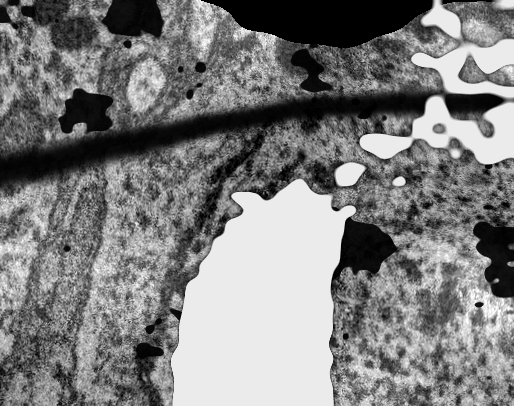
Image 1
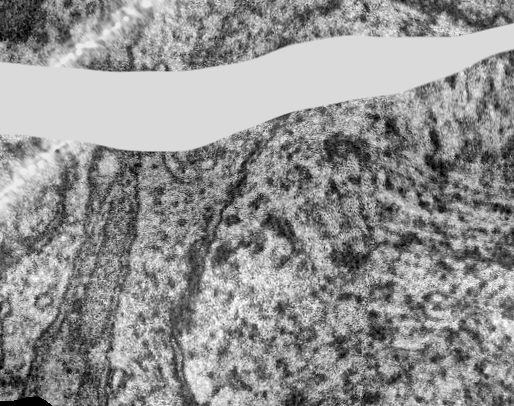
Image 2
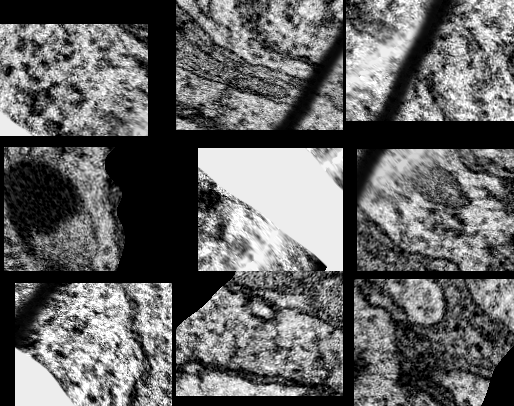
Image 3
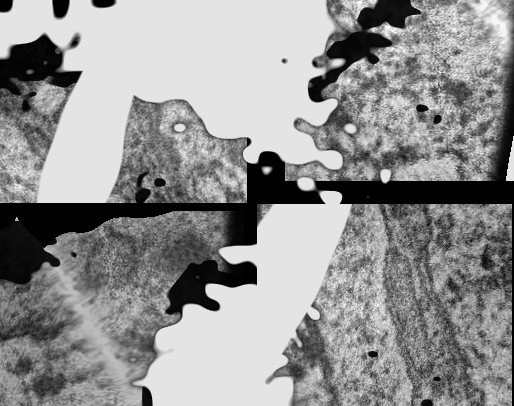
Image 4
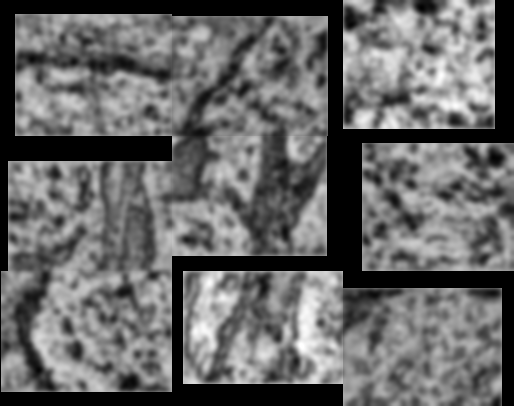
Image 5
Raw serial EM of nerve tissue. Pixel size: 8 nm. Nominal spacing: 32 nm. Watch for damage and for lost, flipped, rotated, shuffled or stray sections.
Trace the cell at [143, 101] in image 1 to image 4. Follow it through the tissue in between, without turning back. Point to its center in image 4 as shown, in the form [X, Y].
[47, 92]

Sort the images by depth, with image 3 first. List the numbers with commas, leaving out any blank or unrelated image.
3, 2, 5, 1, 4

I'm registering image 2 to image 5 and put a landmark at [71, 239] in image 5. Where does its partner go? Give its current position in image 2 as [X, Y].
[51, 222]

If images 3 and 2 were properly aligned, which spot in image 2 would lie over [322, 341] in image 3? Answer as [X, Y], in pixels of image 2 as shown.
[133, 319]

